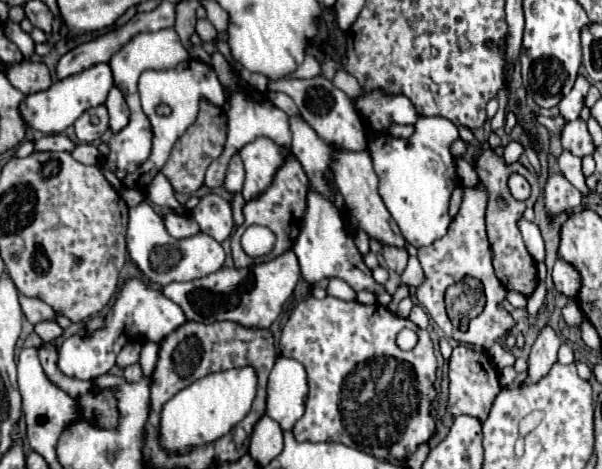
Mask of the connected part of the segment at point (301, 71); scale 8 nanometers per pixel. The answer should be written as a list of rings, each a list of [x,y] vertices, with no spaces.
[[[306,56],[306,60],[292,72],[288,74],[286,78],[298,78],[298,80],[310,80],[310,78],[318,78],[322,76],[322,70],[320,70],[320,64],[312,58],[312,56]]]

